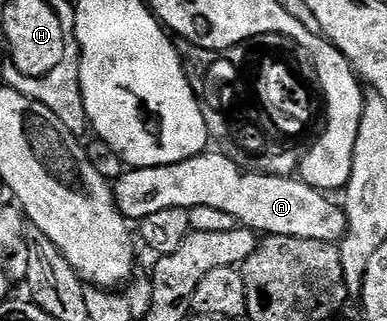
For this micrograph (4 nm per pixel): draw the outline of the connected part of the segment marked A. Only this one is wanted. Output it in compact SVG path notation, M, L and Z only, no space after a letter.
M205 150L199 156L186 158L182 162L174 162L166 166L150 166L149 168L128 168L119 180L115 181L116 204L130 222L139 222L150 218L150 214L159 214L162 210L175 208L193 208L194 206L211 206L231 214L237 225L250 228L264 236L293 236L294 238L310 238L314 242L330 242L339 245L348 232L348 219L343 207L336 204L319 188L311 188L305 180L292 176L270 176L264 172L248 171L240 168L230 158L217 150Z

